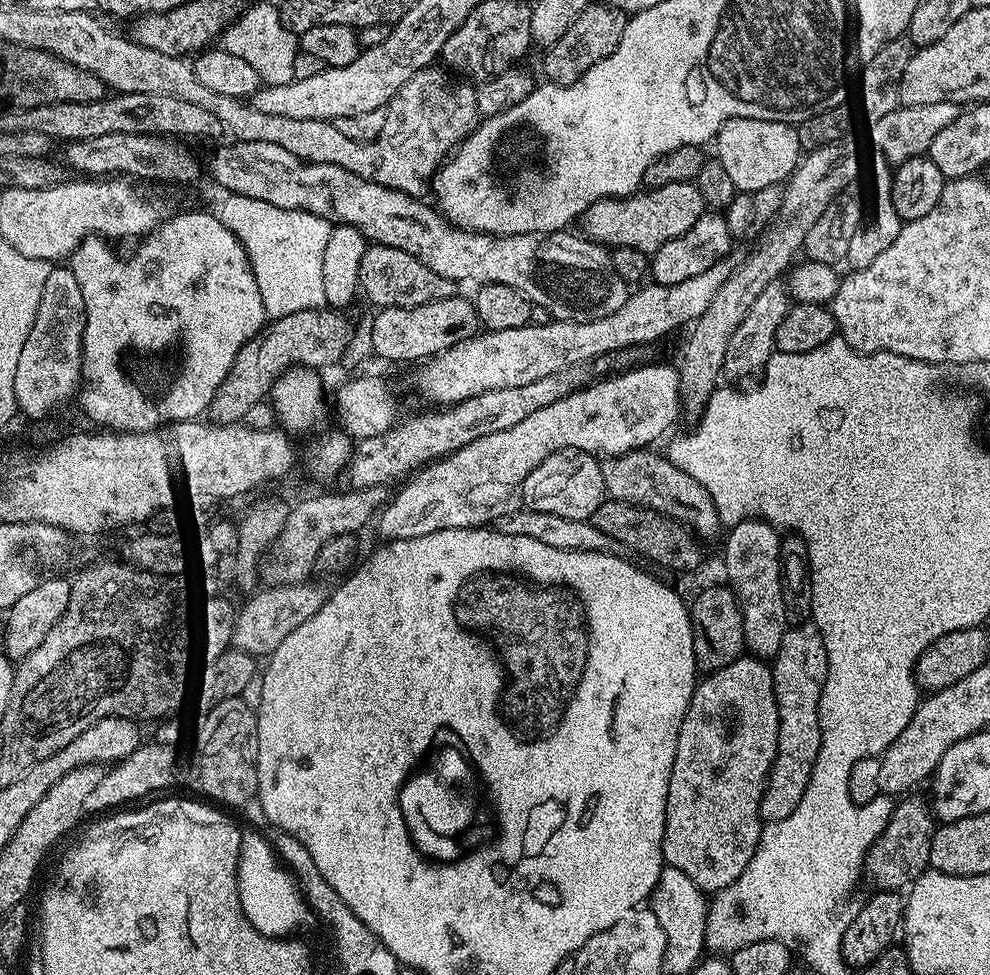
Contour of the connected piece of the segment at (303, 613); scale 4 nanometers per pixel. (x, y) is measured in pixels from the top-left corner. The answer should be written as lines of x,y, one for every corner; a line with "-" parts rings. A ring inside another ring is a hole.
307,580
298,584
273,585
252,597
237,615
235,631
238,632
234,644
241,651
257,658
272,654
282,644
287,634
292,634
298,626
308,621
321,609
328,597
323,586

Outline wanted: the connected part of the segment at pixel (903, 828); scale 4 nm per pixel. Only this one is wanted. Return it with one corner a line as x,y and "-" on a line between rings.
909,795
907,798
909,800
904,800
901,804
897,803
895,807
893,807
892,813
890,814
890,818
886,822
886,826
882,830
882,834
877,838
876,841
868,847
868,853
866,854
866,858
864,859
864,870
863,875
866,877
866,880
869,880
873,885
871,886
876,890
904,890
911,886
919,876
924,875
926,869
929,867
928,859
930,858
930,842
932,841
932,835
936,833
936,829
938,827
937,821
934,819
932,814
932,809
930,807
929,801
927,799
919,800
918,797

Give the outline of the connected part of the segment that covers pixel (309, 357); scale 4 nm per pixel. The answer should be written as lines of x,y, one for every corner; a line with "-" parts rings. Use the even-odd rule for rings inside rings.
326,309
295,311
277,317
272,326
270,324
259,336
248,340
235,356
234,366
211,400
207,411
209,419
217,424
241,423
250,406
265,399
277,378
291,367
324,370
326,366
337,365
354,335
354,329
342,313

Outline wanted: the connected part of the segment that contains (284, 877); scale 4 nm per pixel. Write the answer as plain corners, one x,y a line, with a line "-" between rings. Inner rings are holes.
247,828
240,836
238,892
247,920
259,933
269,937
286,938
316,922
315,913
305,901
295,877
279,862
271,841

